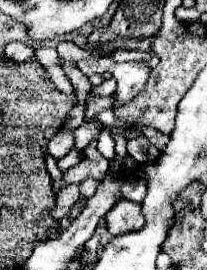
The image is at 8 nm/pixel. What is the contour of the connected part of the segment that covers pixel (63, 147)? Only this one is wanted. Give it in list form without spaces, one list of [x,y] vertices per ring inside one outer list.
[[[62,128],[48,143],[48,153],[54,155],[54,159],[64,157],[75,145],[73,132],[69,129]]]

